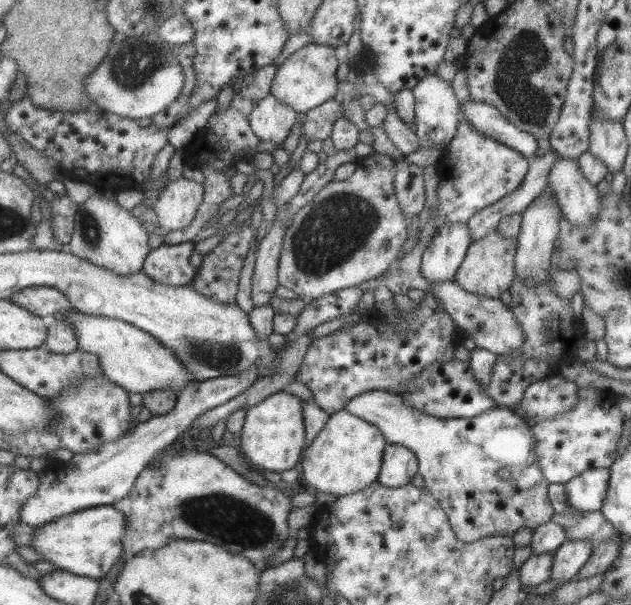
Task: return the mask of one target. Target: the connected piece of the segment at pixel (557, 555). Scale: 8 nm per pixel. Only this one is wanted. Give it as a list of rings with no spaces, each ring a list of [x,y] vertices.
[[[567,540],[552,553],[550,581],[568,581],[574,579],[577,571],[589,558],[592,547],[587,541]]]

